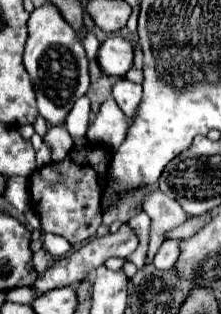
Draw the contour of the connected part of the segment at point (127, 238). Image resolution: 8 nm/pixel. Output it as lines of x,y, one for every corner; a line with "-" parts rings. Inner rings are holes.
123,223
115,233
109,233
109,235
105,235
105,237
97,237
97,239
89,241
85,247
81,247
77,253
73,253
73,255
69,255
69,257
65,257
65,259
55,261
55,265
51,265
51,267
35,281
35,289
37,289
37,293
41,295
41,293
51,291
51,289
57,289
57,287
67,287
67,285
79,283
79,281
83,281
85,277
93,275
95,267
103,265
109,257
123,257
123,259
125,259
125,257
127,257
129,253
133,253
137,247
139,247
139,237
133,233
133,229
131,229
127,223

